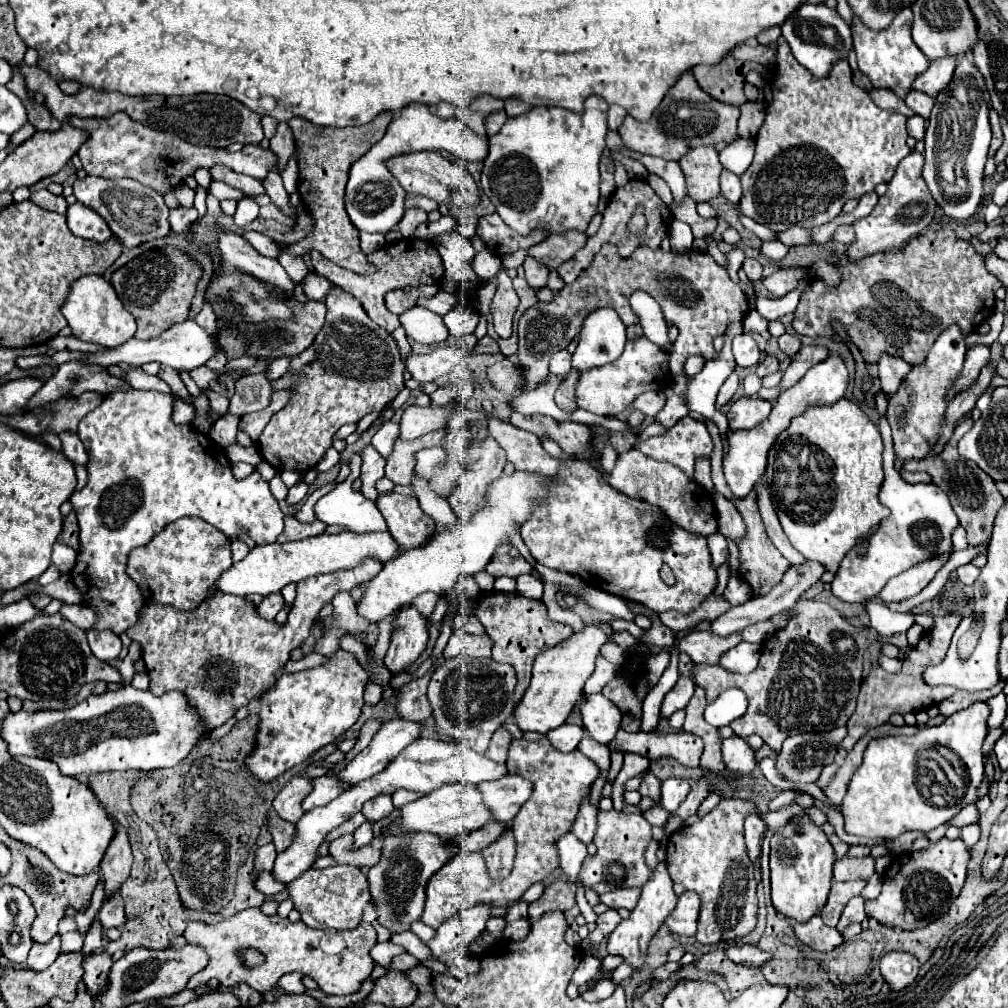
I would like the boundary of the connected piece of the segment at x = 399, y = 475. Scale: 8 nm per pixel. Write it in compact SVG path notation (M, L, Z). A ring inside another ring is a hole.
M434 430L434 432L428 432L428 434L424 434L420 438L414 438L414 440L398 438L392 454L388 456L386 476L394 484L410 486L412 470L414 470L414 464L416 464L416 452L422 450L422 448L430 448L434 444L440 444L444 440L442 436L444 436L444 430Z

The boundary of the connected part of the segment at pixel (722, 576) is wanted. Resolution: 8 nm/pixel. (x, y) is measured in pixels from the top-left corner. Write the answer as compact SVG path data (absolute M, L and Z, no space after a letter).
M726 561L726 563L717 568L717 578L718 578L718 586L716 587L714 592L716 594L723 594L727 586L728 580L730 578L728 561Z

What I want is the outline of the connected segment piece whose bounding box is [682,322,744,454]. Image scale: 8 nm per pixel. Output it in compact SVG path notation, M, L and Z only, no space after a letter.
M742 322L729 324L724 333L725 344L722 352L720 352L720 356L716 360L706 362L706 366L702 368L700 374L686 376L688 378L688 388L682 394L684 404L686 404L686 408L690 412L698 412L698 414L714 420L714 424L718 426L720 431L724 454L728 451L728 441L726 438L728 420L722 412L716 410L716 396L718 396L718 390L724 384L724 380L736 368L736 362L734 362L734 356L732 356L731 351L731 342L736 335L742 334L743 332Z

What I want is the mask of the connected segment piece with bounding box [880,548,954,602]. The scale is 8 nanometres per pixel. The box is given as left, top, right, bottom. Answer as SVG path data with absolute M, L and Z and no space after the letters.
M952 548L944 554L932 556L928 560L918 562L916 566L912 566L910 570L906 570L904 574L898 574L896 578L892 578L880 592L880 598L886 602L900 602L904 598L916 596L920 590L926 588L926 584L934 578L934 574L948 562L948 558L952 556Z

